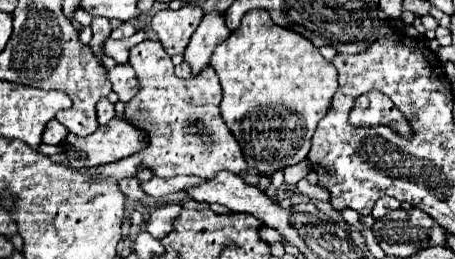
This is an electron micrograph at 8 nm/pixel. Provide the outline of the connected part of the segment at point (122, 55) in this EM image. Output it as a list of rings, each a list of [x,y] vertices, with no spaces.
[[[138,29],[132,37],[128,37],[128,39],[106,39],[104,41],[104,53],[106,55],[110,55],[112,59],[116,59],[118,63],[126,63],[128,61],[128,51],[130,51],[130,47],[134,47],[134,45],[138,45],[140,41],[144,41],[148,35],[146,35],[146,31],[142,31],[142,29]]]

